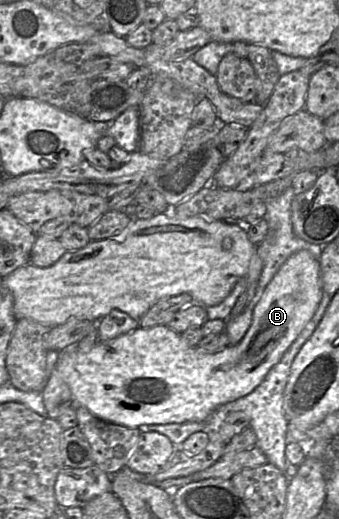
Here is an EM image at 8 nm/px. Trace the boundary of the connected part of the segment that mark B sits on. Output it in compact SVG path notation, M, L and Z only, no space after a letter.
M299 250L289 256L289 258L282 264L273 279L267 285L260 301L253 310L253 320L250 328L241 342L237 345L228 346L216 353L208 353L197 347L189 346L183 340L181 334L169 328L167 324L156 325L149 328L139 326L133 331L122 334L111 340L98 342L88 352L80 351L77 347L77 343L75 345L70 345L62 351L59 351L56 367L69 386L76 404L86 407L93 415L103 421L117 425L123 425L128 428L139 428L141 425L145 424L155 425L168 423L203 422L213 413L216 408L248 395L264 380L271 368L280 361L284 353L288 350L288 348L295 341L307 323L311 320L321 301L322 295L323 291L320 261L316 259L310 251Z

